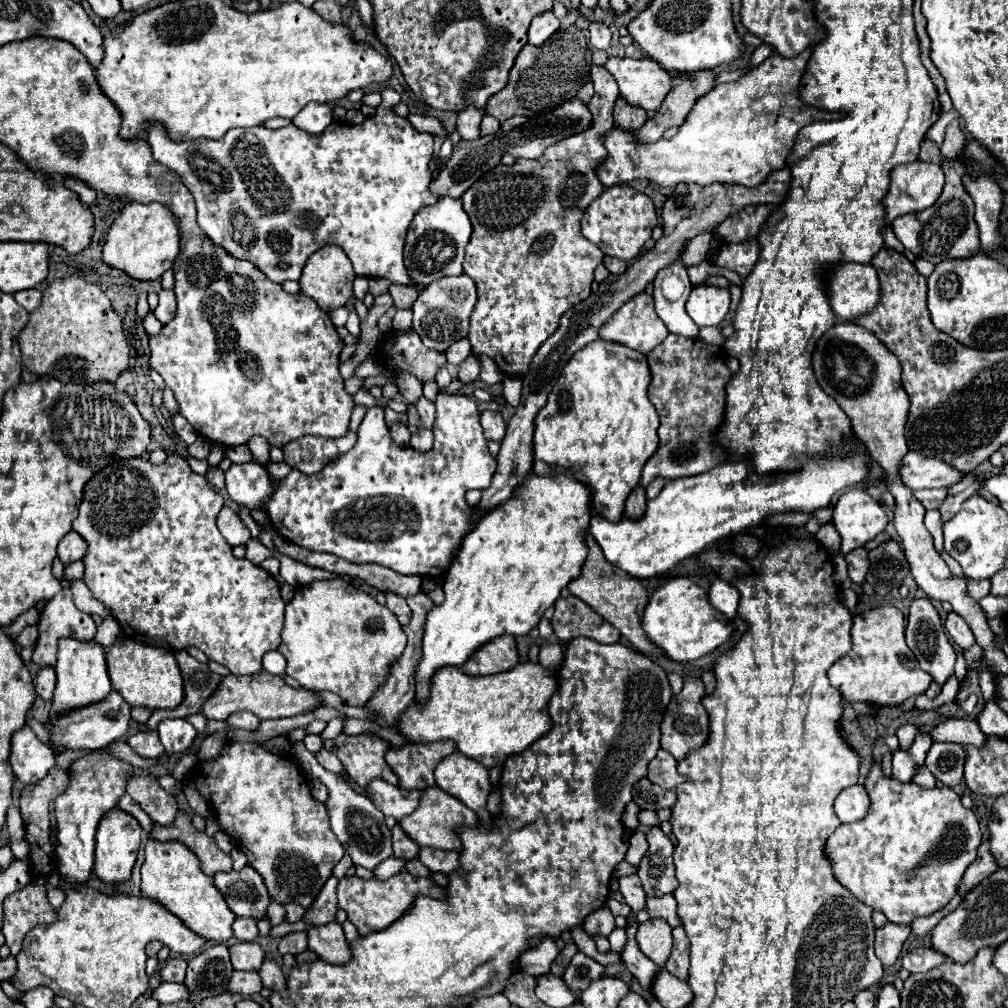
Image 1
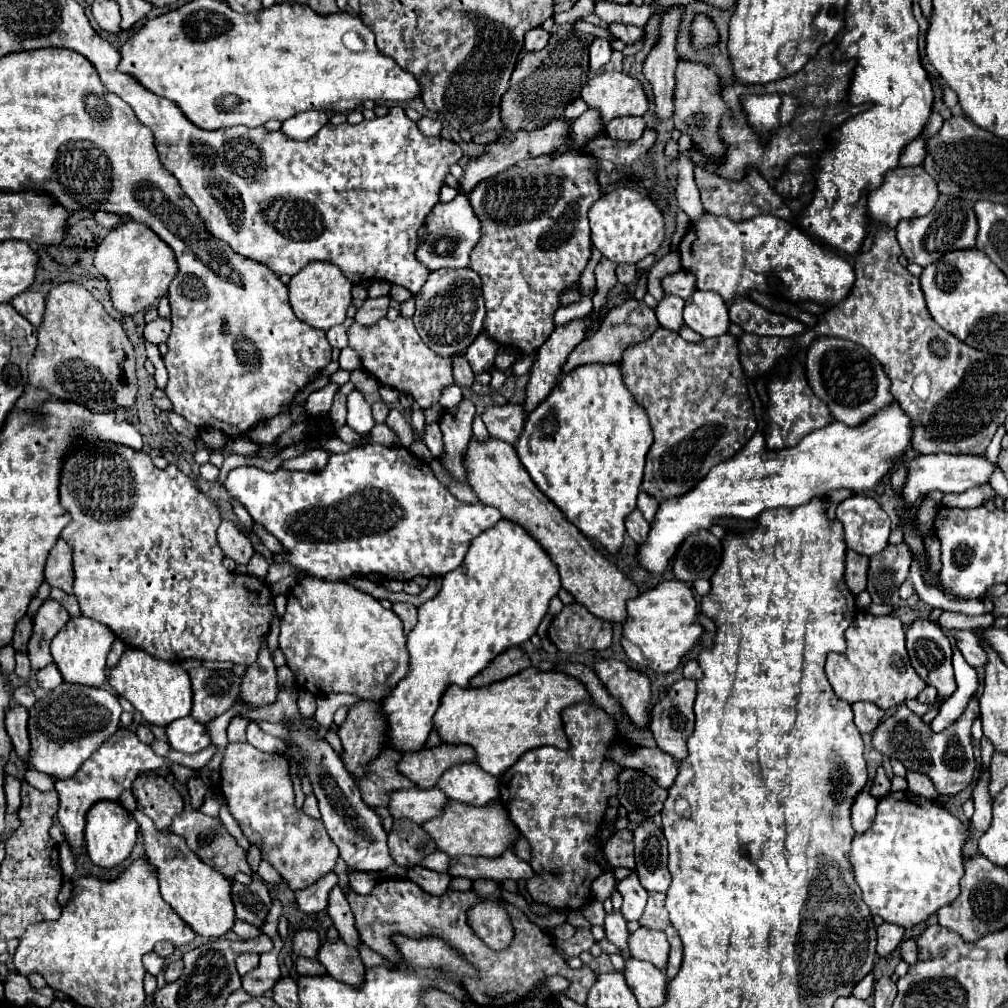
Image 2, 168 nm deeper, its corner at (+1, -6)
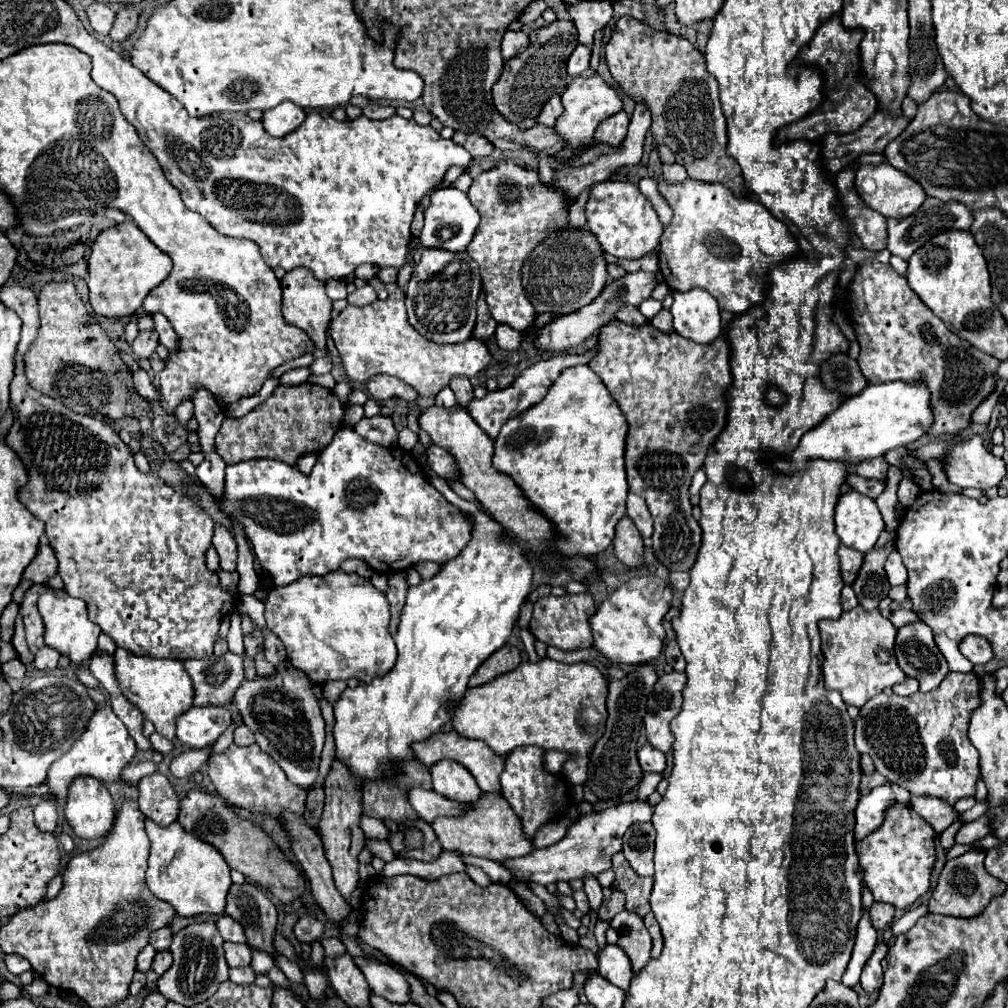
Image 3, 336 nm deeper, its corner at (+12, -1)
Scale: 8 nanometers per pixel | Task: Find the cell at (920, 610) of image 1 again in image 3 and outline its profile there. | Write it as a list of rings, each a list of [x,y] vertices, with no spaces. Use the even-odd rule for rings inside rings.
[[[923,621],[897,629],[895,657],[901,671],[919,681],[923,693],[937,689],[949,673],[949,665],[933,641],[933,631]]]

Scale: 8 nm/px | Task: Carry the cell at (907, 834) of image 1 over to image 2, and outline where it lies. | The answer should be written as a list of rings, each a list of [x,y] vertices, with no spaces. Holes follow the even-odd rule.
[[[890,792],[878,800],[878,814],[870,830],[856,834],[848,860],[854,870],[854,880],[862,890],[862,900],[872,914],[882,916],[890,924],[914,928],[950,904],[960,894],[960,880],[964,874],[962,850],[970,840],[970,830],[948,808],[936,800],[926,800],[912,792]]]

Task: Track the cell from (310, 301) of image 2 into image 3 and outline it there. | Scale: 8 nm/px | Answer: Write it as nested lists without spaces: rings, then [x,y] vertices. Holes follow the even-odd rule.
[[[293,269],[281,279],[281,285],[283,285],[283,317],[285,317],[285,321],[289,325],[303,329],[311,337],[311,341],[317,349],[325,349],[325,345],[327,345],[325,333],[327,333],[327,325],[331,321],[333,301],[327,297],[323,283],[317,277],[313,277],[311,271],[307,273],[307,269]]]

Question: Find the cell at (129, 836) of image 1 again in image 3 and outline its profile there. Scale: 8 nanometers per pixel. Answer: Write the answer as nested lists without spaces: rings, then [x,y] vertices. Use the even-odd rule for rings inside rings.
[[[77,777],[67,791],[65,817],[77,837],[105,837],[115,821],[115,801],[101,781]]]

